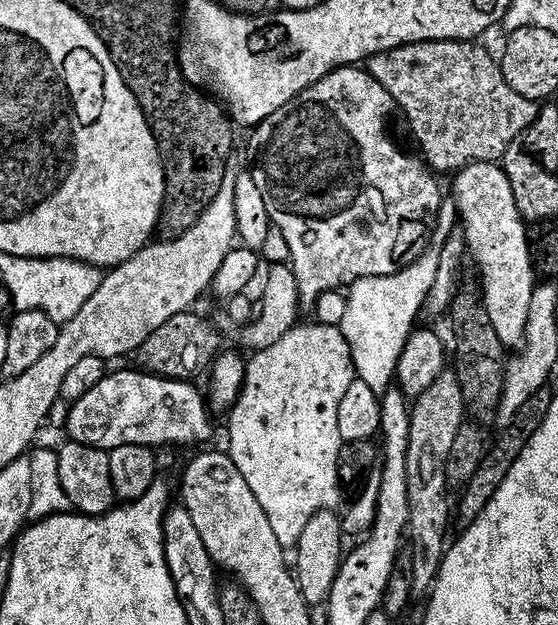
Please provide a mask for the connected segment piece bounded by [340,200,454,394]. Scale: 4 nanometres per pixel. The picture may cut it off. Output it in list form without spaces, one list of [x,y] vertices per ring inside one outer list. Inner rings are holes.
[[[443,201],[430,245],[417,261],[395,275],[360,279],[349,289],[348,308],[340,321],[340,329],[351,346],[357,379],[366,382],[378,394],[391,387],[402,350],[414,331],[413,324],[425,309],[438,274],[442,247],[454,227],[452,218],[454,220],[453,203]]]

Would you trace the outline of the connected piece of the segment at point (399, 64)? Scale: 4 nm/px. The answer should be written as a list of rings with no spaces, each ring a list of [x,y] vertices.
[[[432,40],[430,43],[407,44],[368,62],[372,79],[378,81],[392,97],[393,103],[404,112],[408,124],[422,150],[423,161],[435,172],[456,174],[468,164],[503,161],[508,147],[536,123],[541,105],[522,98],[506,82],[497,57],[491,56],[476,42],[462,40]]]

